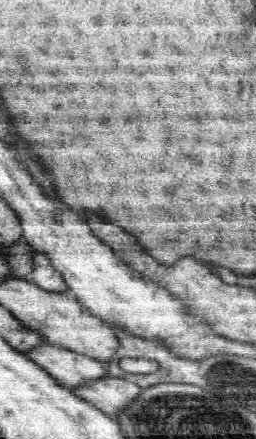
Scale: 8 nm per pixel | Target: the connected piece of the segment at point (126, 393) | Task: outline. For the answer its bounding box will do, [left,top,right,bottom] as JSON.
[73,377,142,414]

